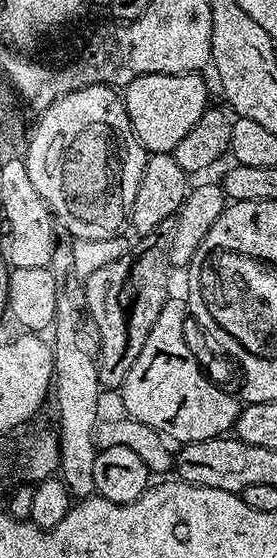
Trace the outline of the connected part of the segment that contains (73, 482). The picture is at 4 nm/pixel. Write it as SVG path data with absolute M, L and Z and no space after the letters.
M57 229L55 251L52 253L50 269L55 275L55 319L51 326L53 347L53 372L55 374L55 397L61 410L57 417L61 420L59 440L61 443L61 481L69 488L74 498L92 497L95 493L95 459L99 452L93 444L93 432L97 429L99 414L97 400L103 390L97 378L97 355L101 336L85 308L85 283L75 271L72 258L74 238L66 229Z

